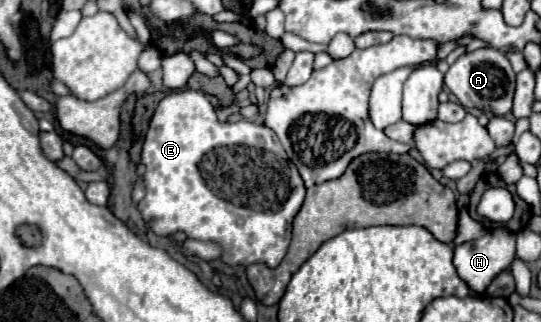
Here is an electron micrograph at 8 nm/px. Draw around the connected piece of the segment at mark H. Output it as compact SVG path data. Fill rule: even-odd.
M502 226L488 230L478 240L464 242L454 248L454 266L456 266L458 276L478 294L482 294L500 272L508 270L514 260L516 260L516 234Z

